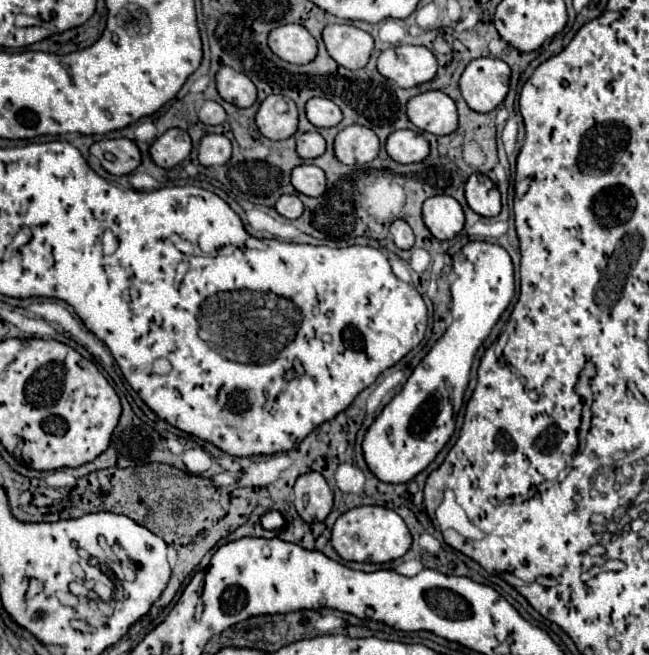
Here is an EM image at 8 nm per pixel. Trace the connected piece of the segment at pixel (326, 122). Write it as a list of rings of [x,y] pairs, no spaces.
[[[312,98],[306,104],[306,116],[316,128],[330,128],[342,120],[340,108],[326,98]]]

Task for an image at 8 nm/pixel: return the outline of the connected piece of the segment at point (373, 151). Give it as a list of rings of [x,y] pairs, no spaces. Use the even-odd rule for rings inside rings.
[[[352,124],[340,130],[334,138],[334,154],[342,164],[368,164],[380,150],[378,136],[374,130]]]

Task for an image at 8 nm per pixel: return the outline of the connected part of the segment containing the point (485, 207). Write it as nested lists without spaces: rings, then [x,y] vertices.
[[[472,174],[466,182],[466,202],[480,216],[498,216],[500,192],[484,174]]]

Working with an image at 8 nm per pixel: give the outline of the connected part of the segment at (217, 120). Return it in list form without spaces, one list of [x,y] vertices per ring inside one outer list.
[[[206,100],[202,104],[202,108],[198,110],[198,118],[202,124],[222,124],[226,120],[226,112],[224,108],[218,104],[218,102],[212,102],[212,100]]]

